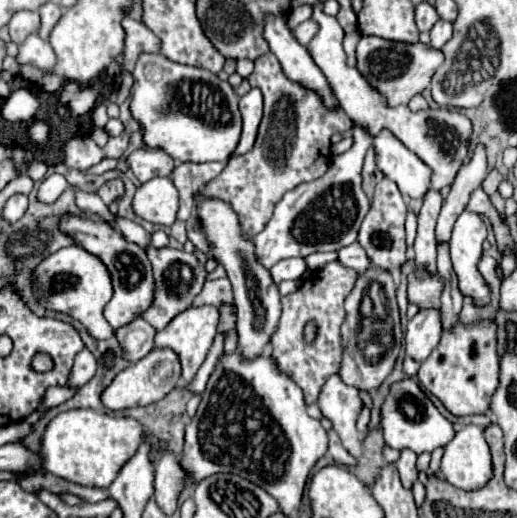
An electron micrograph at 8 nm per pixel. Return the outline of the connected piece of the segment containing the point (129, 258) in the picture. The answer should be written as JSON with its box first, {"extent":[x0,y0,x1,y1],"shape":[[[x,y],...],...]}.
{"extent":[60,216,154,330],"shape":[[[64,216],[60,222],[60,230],[74,236],[80,246],[86,246],[86,250],[90,250],[92,254],[102,258],[102,262],[110,270],[112,284],[114,284],[114,296],[106,304],[104,316],[114,330],[140,318],[152,306],[152,302],[154,302],[154,276],[152,276],[150,260],[146,258],[146,252],[140,246],[126,242],[122,238],[122,232],[108,226],[106,222],[90,222],[90,220],[82,220],[76,216]]]}

